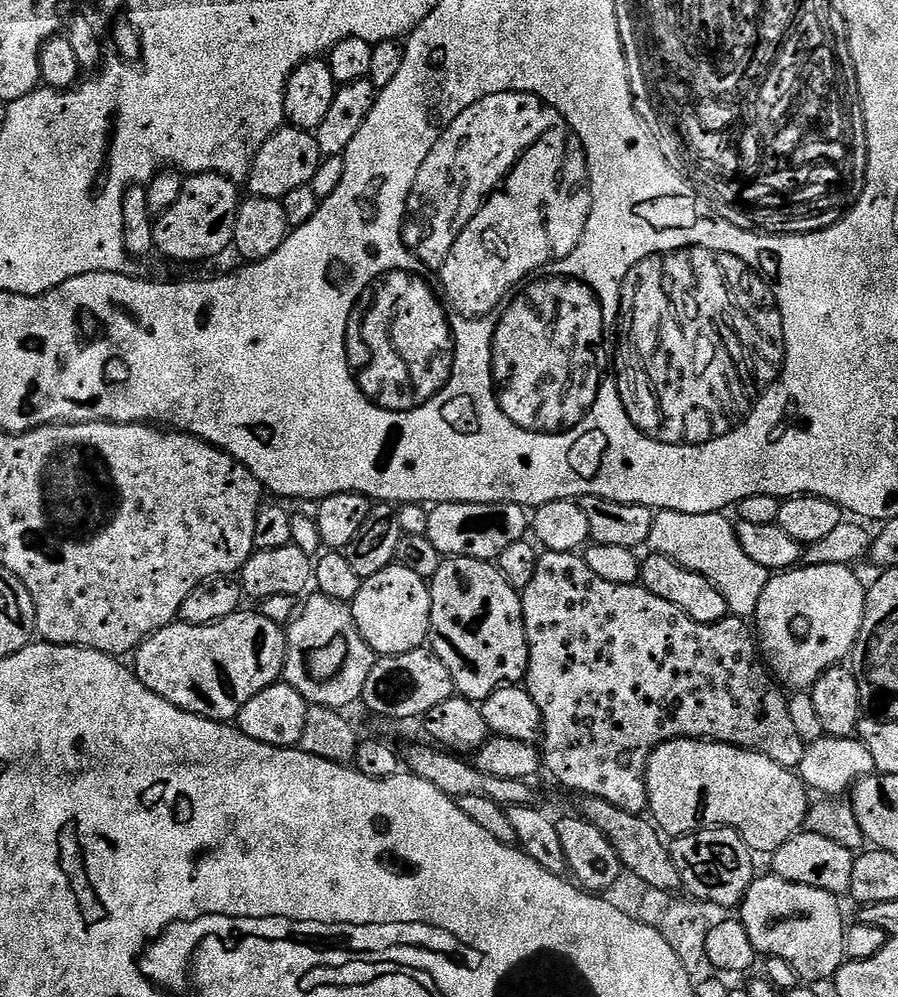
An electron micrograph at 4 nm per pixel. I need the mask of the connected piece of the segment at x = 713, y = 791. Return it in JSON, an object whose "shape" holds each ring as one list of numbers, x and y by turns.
{"shape":[[685,738,660,744,648,760,644,781,648,787,650,816,661,833,675,838,702,828,733,828,756,854,777,852,791,836,801,831,810,803,809,789,793,769,784,768,761,752,718,744,715,740]]}

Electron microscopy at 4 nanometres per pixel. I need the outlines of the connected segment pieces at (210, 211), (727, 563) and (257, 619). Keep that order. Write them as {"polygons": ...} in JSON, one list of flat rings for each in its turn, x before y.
{"polygons":[[[197,172,183,183,178,200,155,217,155,251,172,260,212,260,231,249,236,239,236,215,242,203,237,181,219,172]],[[657,511,652,518,647,547,655,555,665,556,678,562,686,570,694,570,708,579,726,598,731,615,741,618,755,617,758,598,766,590,770,574,758,562,753,562,738,542,736,524,727,520,727,515,682,514,681,512]],[[241,610,206,626,167,624,136,649,134,671,166,702,208,720,232,722,254,694,283,677,287,653,288,641,281,625,258,610]]]}

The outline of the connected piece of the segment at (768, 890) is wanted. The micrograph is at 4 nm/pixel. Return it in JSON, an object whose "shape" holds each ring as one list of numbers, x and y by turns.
{"shape":[[775,874,767,875,761,875,753,880,750,890,738,905,738,919,746,926,746,934,750,934,750,942,761,957,784,959,801,981,831,981,838,969,846,963,846,923,844,924,844,916,840,913,841,901,826,890,786,882]]}

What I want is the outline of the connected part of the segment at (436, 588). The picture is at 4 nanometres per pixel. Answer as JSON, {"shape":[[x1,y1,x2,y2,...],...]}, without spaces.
{"shape":[[453,556,441,559,438,566,438,574,434,574,430,581,430,648,436,653,437,658,450,670,450,678,456,683,456,692,465,700,483,702,485,698,496,688,502,688,505,684,519,685,528,675,528,639,524,629,524,615,522,614,521,593,502,578,499,567,487,560,475,560,465,556]]}

